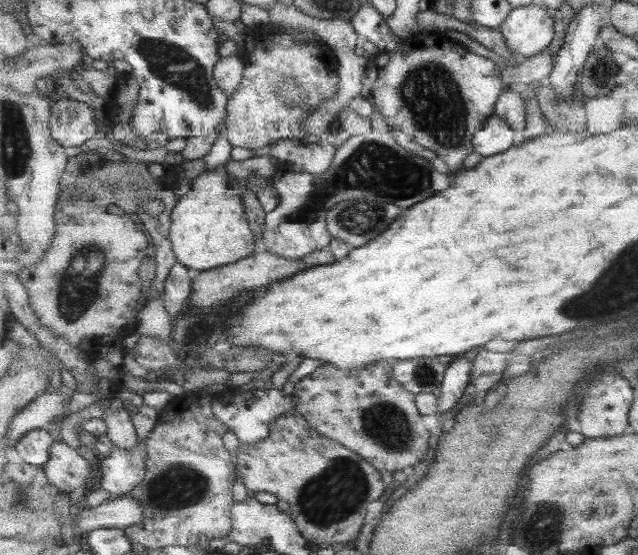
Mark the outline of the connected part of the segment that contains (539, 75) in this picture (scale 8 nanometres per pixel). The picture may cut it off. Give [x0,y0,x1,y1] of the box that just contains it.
[501,51,557,88]

